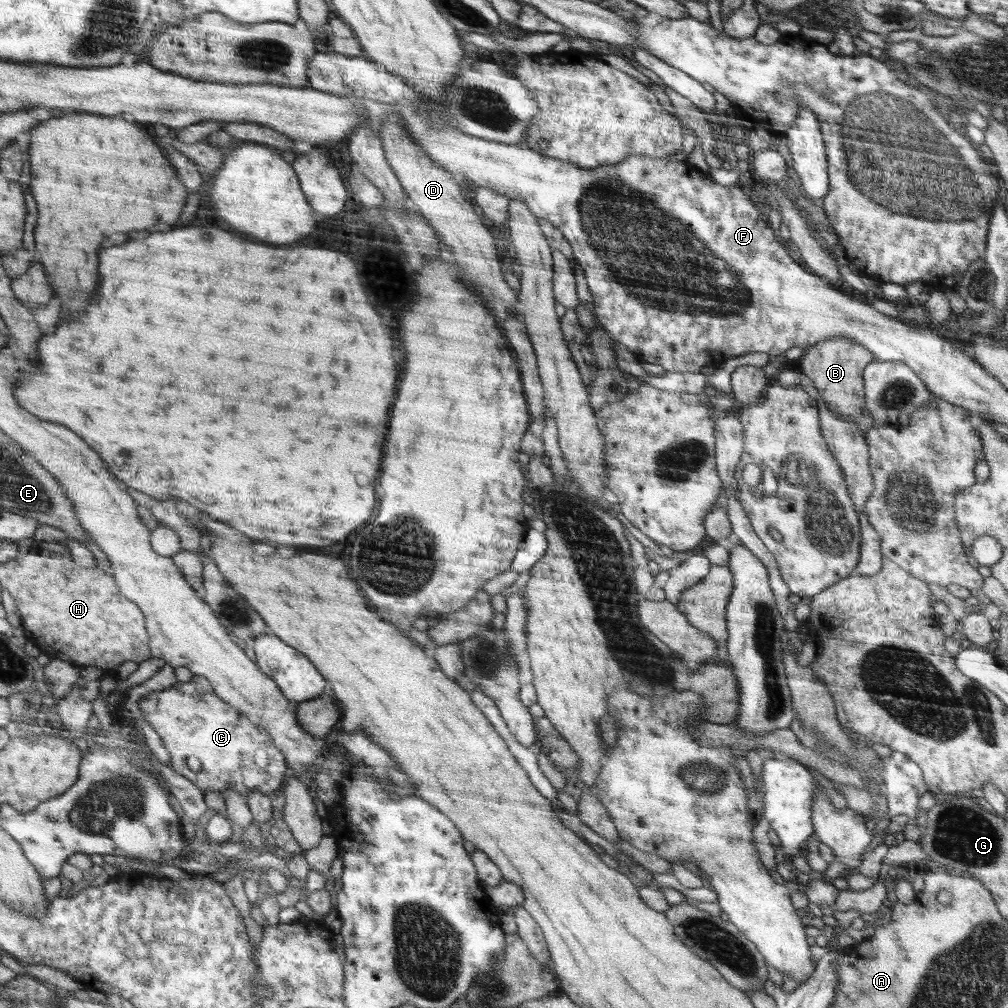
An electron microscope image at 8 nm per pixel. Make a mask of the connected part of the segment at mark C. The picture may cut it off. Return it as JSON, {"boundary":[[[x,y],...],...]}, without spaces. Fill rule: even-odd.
{"boundary":[[[194,674],[190,682],[178,681],[172,688],[150,694],[140,702],[139,708],[148,724],[158,732],[167,750],[171,752],[173,760],[171,769],[192,781],[203,792],[212,790],[220,793],[231,788],[242,796],[247,796],[253,790],[270,796],[270,792],[278,791],[282,786],[284,780],[280,778],[284,776],[286,766],[282,754],[272,746],[271,735],[241,715],[235,707],[223,702],[215,694],[211,683],[203,676]],[[191,757],[196,757],[200,761],[198,772],[193,772],[188,767],[187,760]]]}

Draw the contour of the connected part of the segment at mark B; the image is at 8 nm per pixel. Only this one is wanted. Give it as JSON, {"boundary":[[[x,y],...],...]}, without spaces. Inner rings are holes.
{"boundary":[[[828,338],[827,341],[807,348],[795,366],[814,382],[818,394],[830,410],[843,419],[874,429],[876,424],[874,417],[870,415],[870,410],[867,409],[863,382],[863,370],[870,364],[870,360],[872,360],[872,352],[864,349],[864,346],[860,346],[858,342],[850,338]]]}

